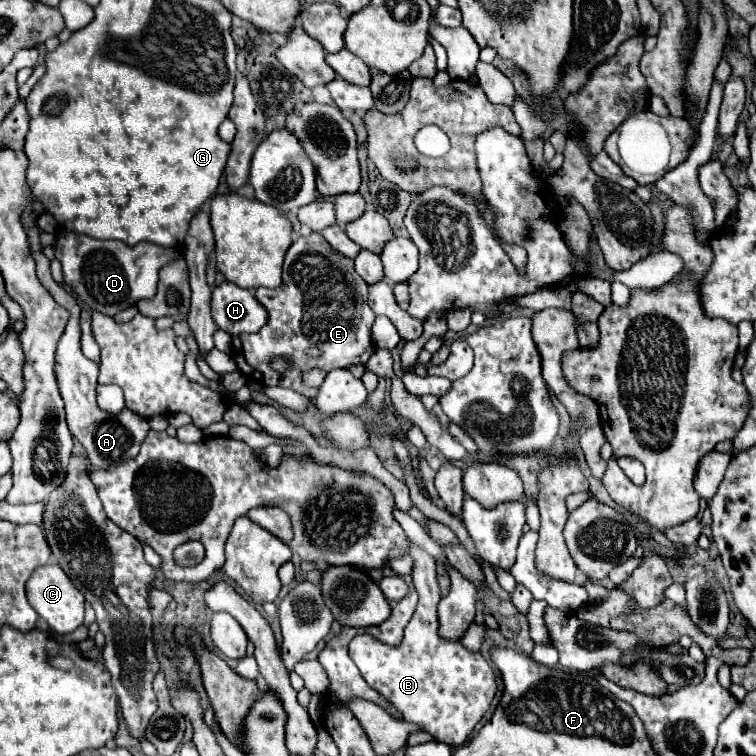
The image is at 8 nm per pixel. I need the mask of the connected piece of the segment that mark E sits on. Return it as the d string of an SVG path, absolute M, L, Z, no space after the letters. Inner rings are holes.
M322 234L296 238L284 258L282 284L274 290L258 288L256 298L268 310L268 324L256 334L236 336L232 356L248 378L264 386L284 386L308 398L316 398L318 388L310 388L302 382L304 370L322 368L330 372L332 368L366 364L374 354L370 324L374 324L376 314L368 306L368 284L356 274L354 262L332 250ZM274 330L282 330L284 336L274 338ZM310 346L320 348L322 356L306 358L304 350ZM276 356L288 360L290 368L286 372L278 372L270 366Z

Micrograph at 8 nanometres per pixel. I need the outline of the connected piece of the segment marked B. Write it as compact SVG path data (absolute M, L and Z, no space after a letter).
M408 540L408 554L414 562L410 576L420 600L404 630L402 644L390 648L374 636L362 634L352 638L350 658L366 676L366 682L404 714L404 720L420 724L438 742L460 746L488 710L496 694L496 676L478 652L468 652L460 642L448 642L438 636L436 606L442 596L436 582L436 560L412 540Z

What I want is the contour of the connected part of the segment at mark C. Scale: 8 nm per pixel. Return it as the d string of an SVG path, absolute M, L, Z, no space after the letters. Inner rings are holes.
M46 564L36 568L36 572L28 578L26 596L30 606L56 634L70 634L84 622L84 596L74 588L72 580L66 576L64 570L58 568L58 564Z

